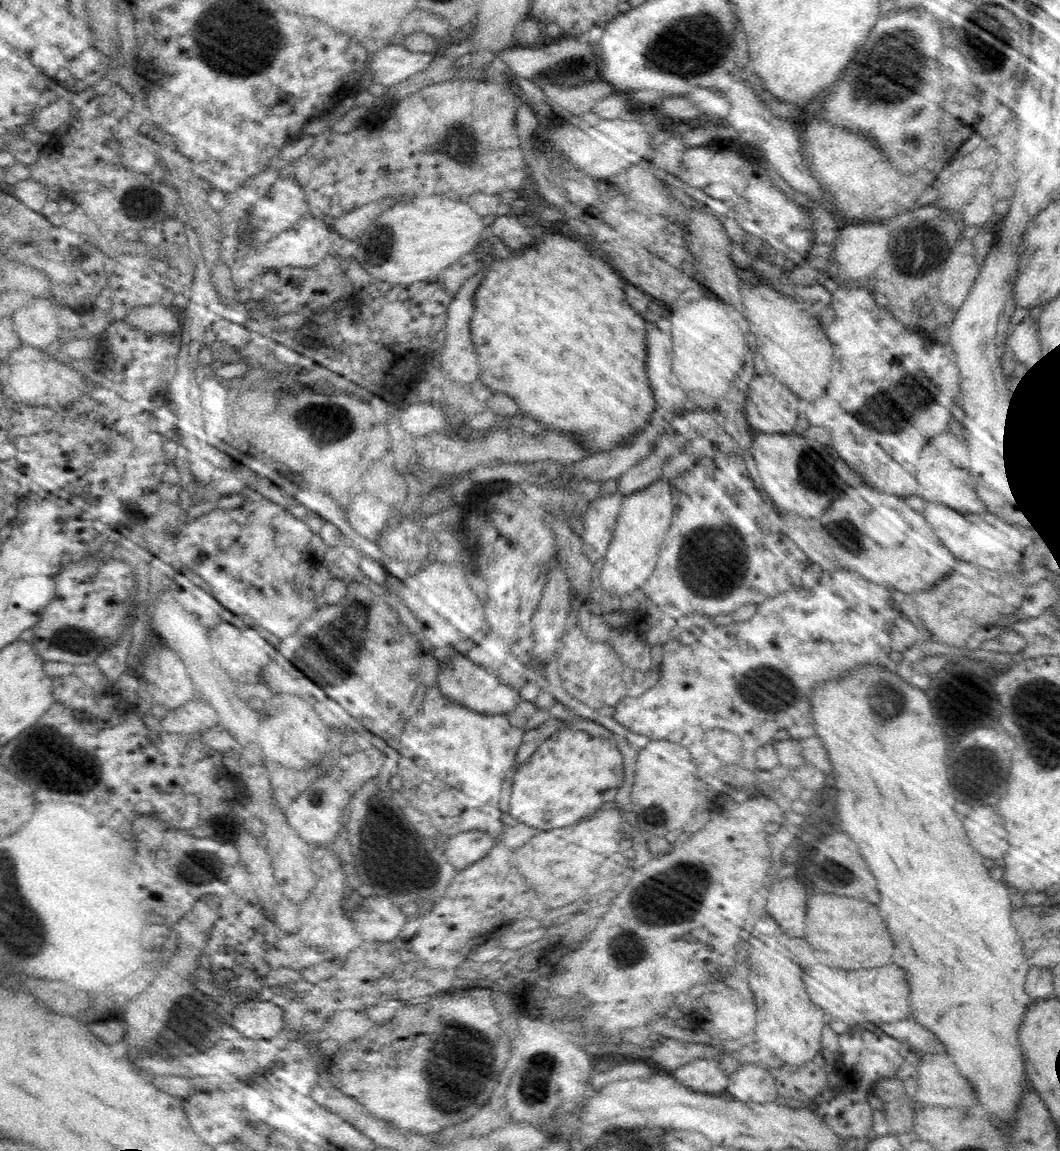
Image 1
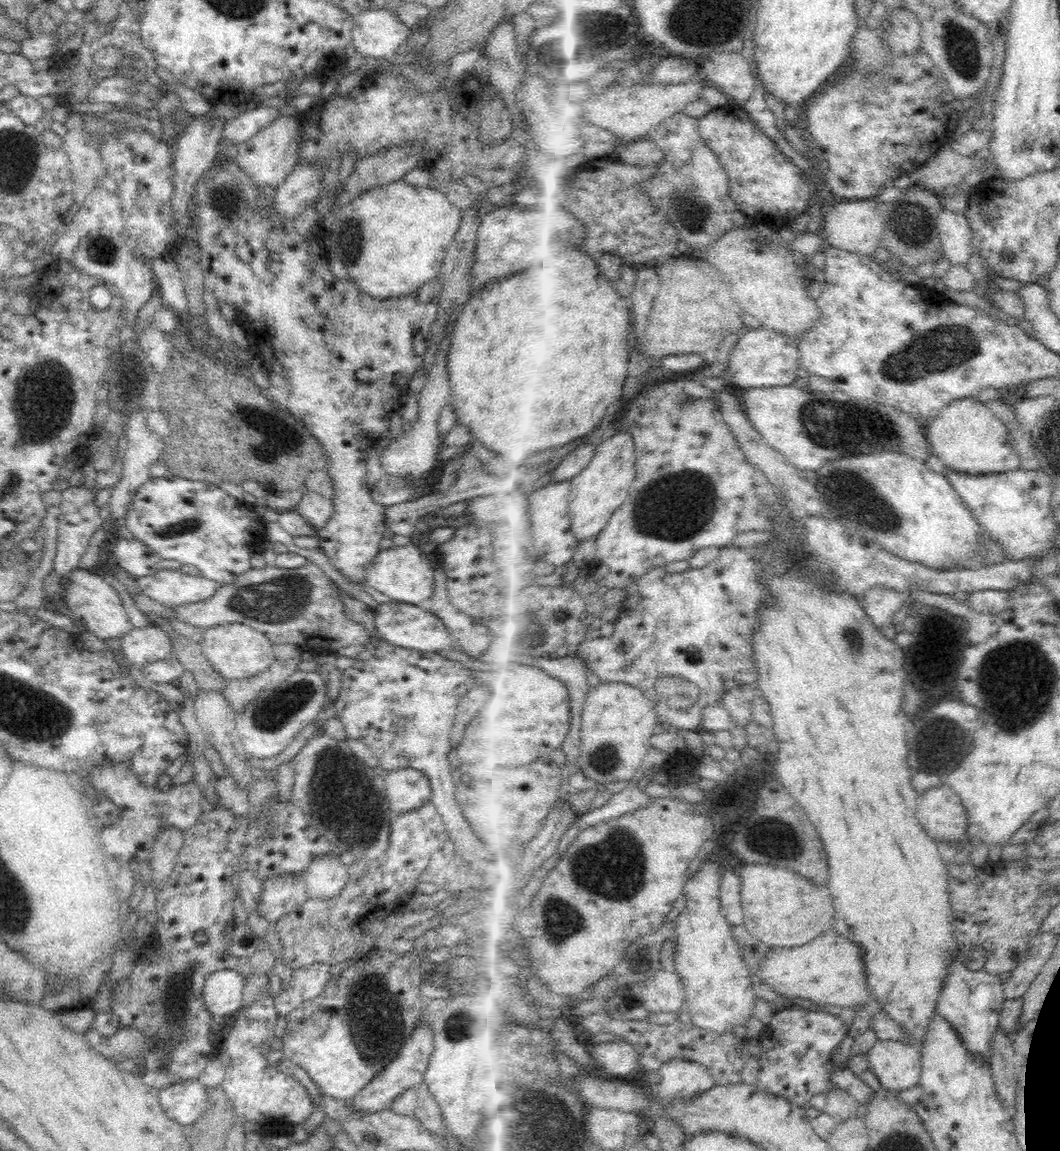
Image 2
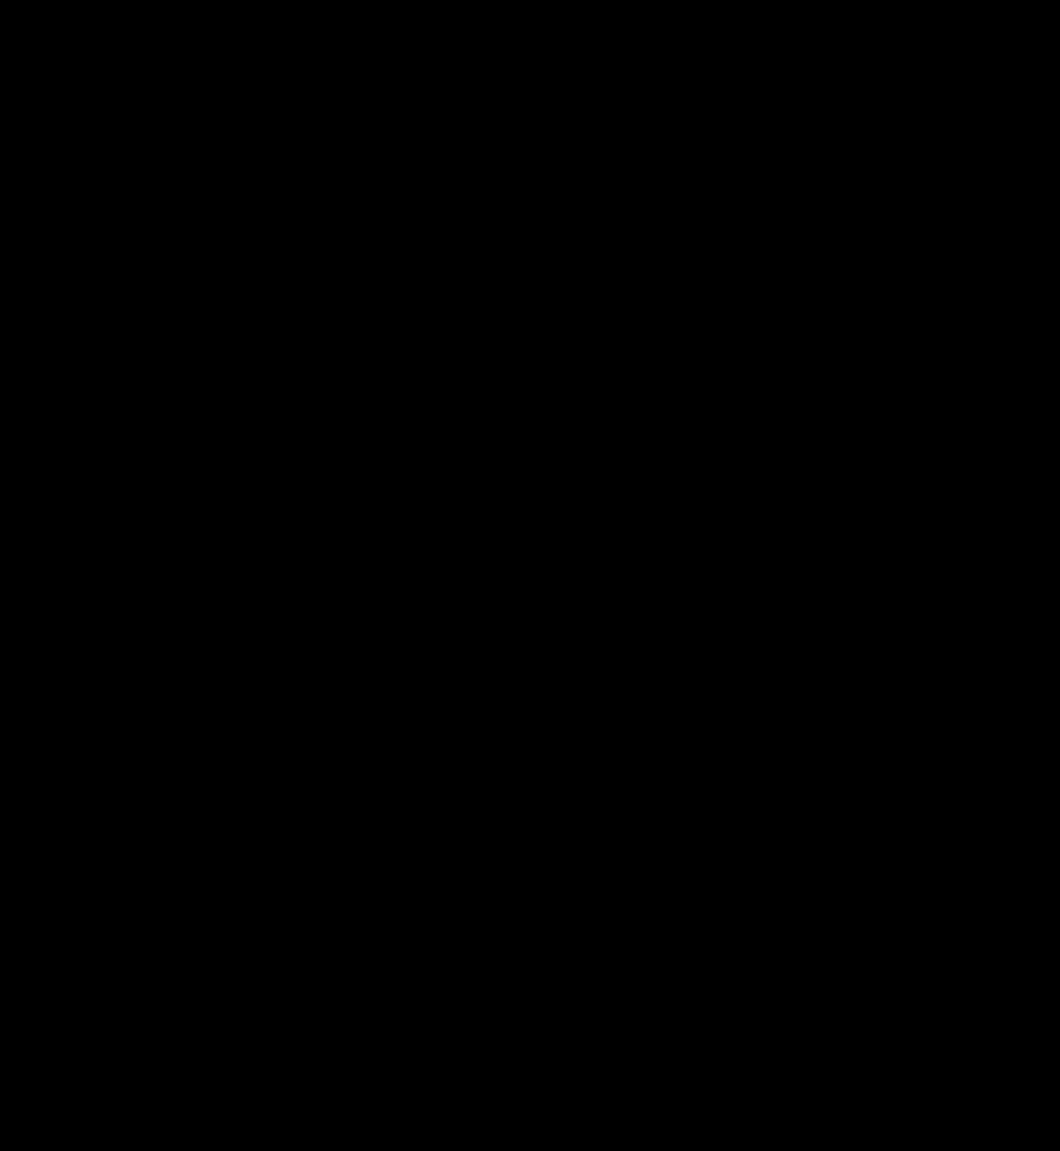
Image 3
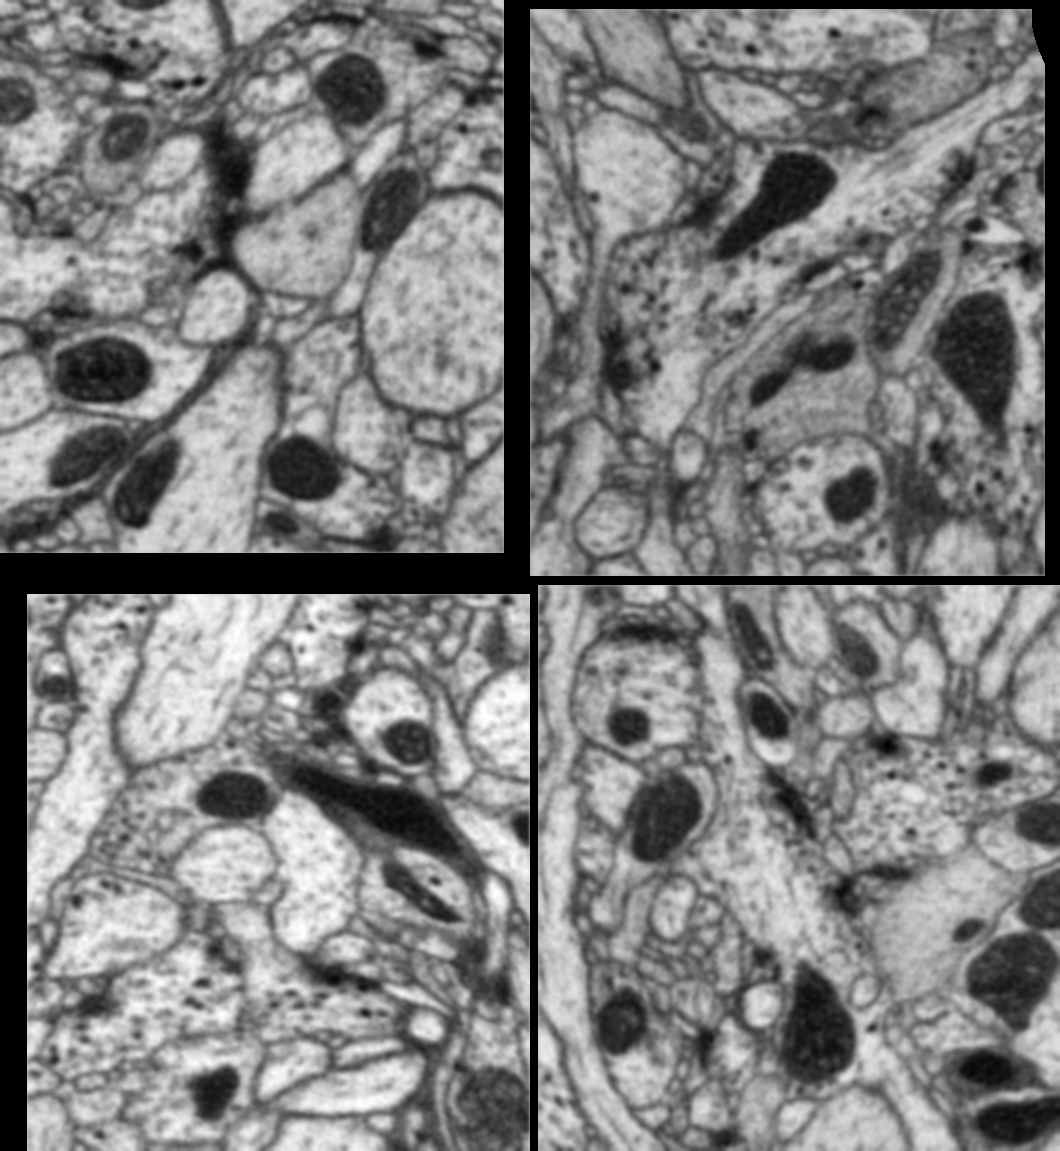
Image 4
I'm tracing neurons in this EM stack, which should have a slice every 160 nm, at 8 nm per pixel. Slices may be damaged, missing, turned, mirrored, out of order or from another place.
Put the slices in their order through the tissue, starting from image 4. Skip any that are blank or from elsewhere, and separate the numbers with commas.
4, 2, 1

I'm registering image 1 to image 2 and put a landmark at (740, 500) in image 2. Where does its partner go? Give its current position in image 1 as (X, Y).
(765, 554)

